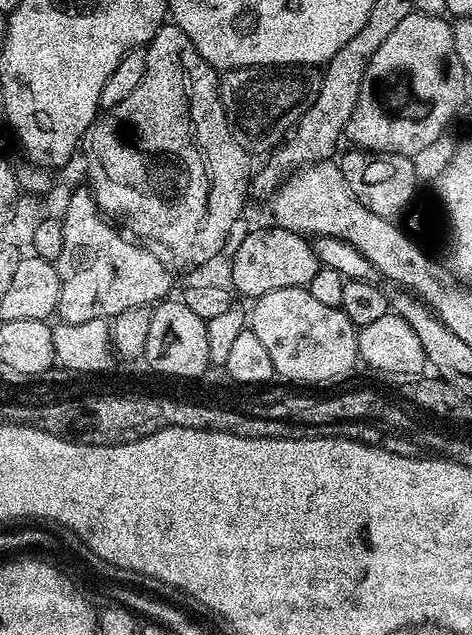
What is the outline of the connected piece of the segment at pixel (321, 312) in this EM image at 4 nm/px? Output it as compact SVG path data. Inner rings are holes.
M276 288L276 292L268 292L264 296L253 299L248 310L248 329L254 333L264 344L268 357L272 359L272 368L280 379L287 378L290 382L303 382L303 387L314 388L317 382L330 382L333 378L342 378L354 362L359 361L358 356L358 330L348 320L348 316L341 308L328 308L319 304L312 297L308 288Z

